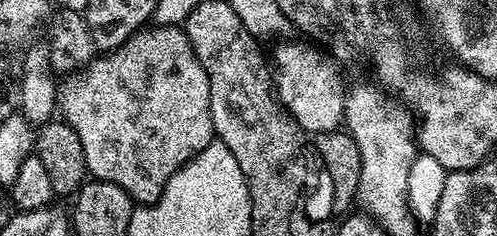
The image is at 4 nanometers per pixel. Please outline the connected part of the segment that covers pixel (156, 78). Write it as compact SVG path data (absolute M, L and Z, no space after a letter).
M149 25L131 34L117 50L109 50L92 59L83 70L75 76L65 77L58 86L58 114L63 121L78 132L78 140L82 140L82 152L86 152L88 173L95 181L118 184L132 197L133 203L147 204L156 202L160 193L166 188L170 176L179 166L184 166L195 154L202 152L214 140L212 117L210 116L210 80L206 80L206 68L198 64L198 56L194 56L194 48L180 26Z

